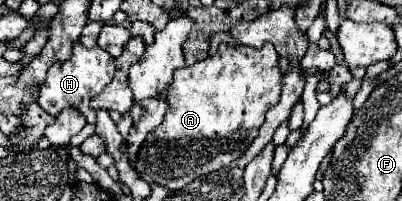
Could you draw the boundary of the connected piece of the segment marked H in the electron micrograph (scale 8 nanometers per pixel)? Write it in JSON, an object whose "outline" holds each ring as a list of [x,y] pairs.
{"outline":[[[74,43],[72,49],[72,59],[66,63],[54,63],[48,69],[46,81],[40,87],[40,105],[44,111],[58,115],[62,109],[66,107],[74,107],[78,111],[82,111],[82,115],[86,117],[88,123],[96,123],[96,113],[90,107],[90,101],[110,83],[114,75],[114,57],[110,57],[110,53],[106,53],[102,47],[92,47],[86,49],[80,43]]]}

